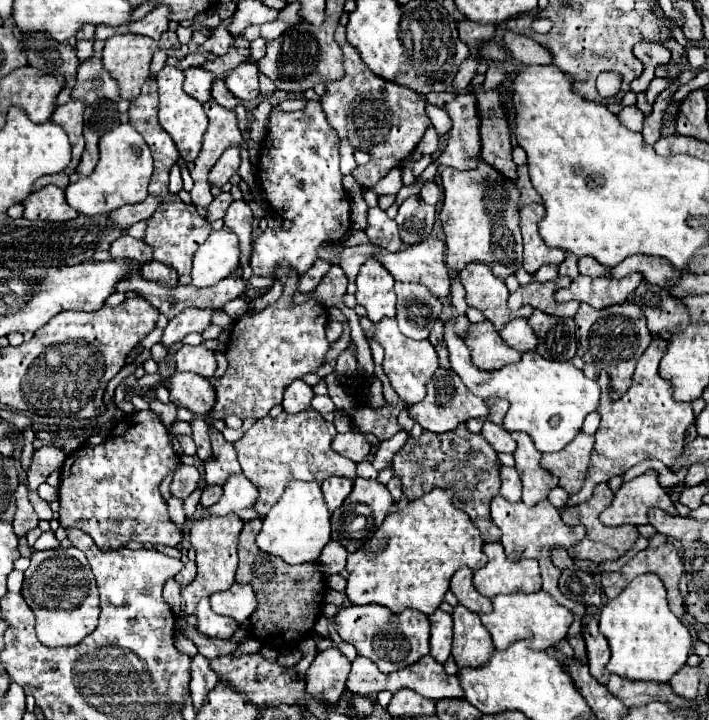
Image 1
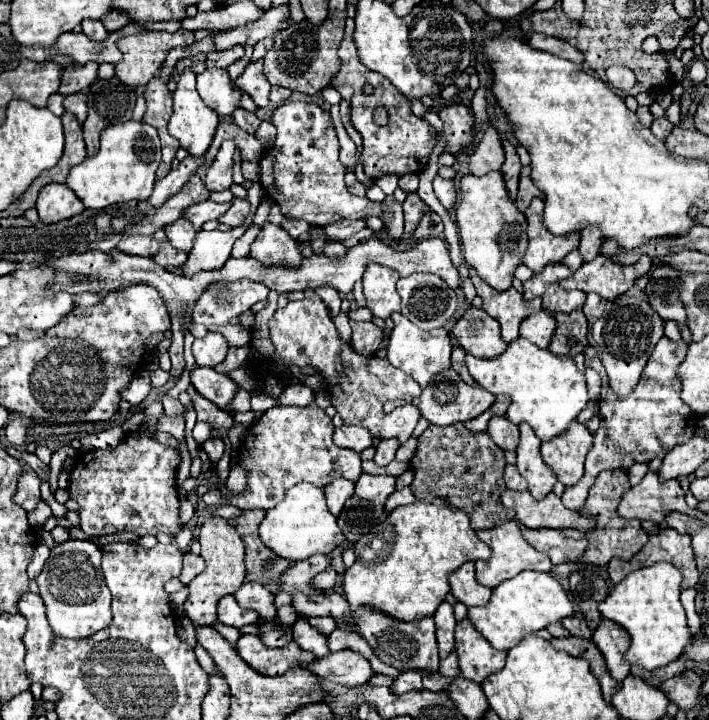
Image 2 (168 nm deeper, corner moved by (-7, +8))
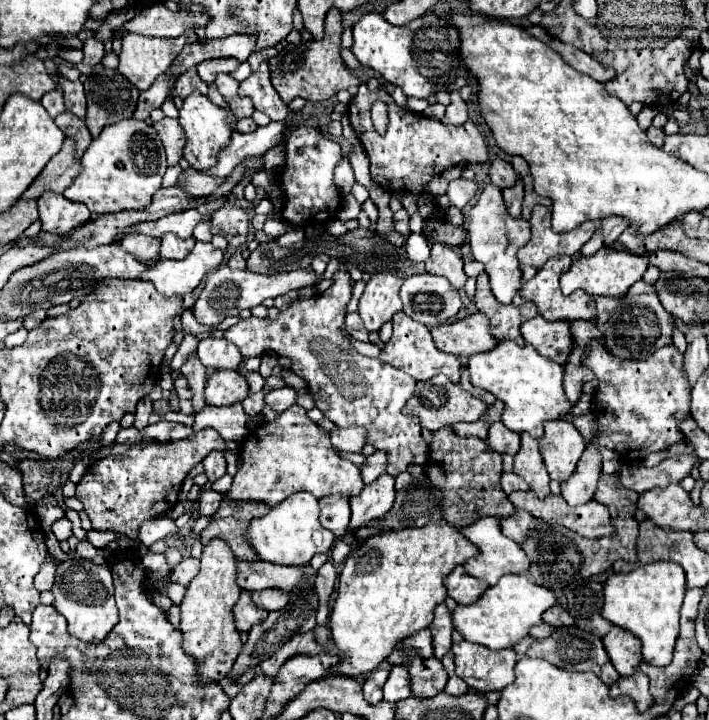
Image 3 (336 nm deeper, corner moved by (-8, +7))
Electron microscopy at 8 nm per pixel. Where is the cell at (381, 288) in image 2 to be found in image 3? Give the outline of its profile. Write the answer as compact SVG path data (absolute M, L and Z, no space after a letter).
M376 273L366 283L366 291L360 297L358 313L370 333L378 331L386 321L402 311L402 301L398 295L400 287L402 279L390 273Z

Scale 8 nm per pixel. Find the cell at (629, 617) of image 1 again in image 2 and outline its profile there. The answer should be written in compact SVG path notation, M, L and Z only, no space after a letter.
M657 562L649 568L641 568L625 576L611 594L599 604L603 618L621 624L631 638L625 652L625 660L633 666L643 666L647 670L657 670L681 658L685 648L691 644L693 636L687 626L685 610L679 602L681 592L681 572L669 562Z

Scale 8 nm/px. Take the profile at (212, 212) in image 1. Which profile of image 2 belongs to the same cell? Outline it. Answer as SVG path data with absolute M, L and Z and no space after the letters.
M205 200L205 202L197 202L197 204L189 206L185 210L185 216L193 222L195 228L201 228L205 222L217 220L219 216L223 216L229 208L231 208L231 202L219 204L219 202L213 202L213 200Z

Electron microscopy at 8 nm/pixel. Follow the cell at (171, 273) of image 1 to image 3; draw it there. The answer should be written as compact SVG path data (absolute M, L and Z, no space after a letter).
M166 233L162 235L162 247L160 247L160 257L162 259L182 259L190 253L190 249L194 247L196 239L180 239L174 233Z

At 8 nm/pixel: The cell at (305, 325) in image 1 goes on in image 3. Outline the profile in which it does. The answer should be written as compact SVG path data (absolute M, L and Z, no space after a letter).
M346 265L340 267L344 267L344 275L336 273L332 287L322 295L296 299L274 321L264 321L262 341L270 341L270 351L292 361L294 373L308 381L314 403L324 417L336 427L358 425L366 429L366 441L376 451L386 451L386 473L396 477L408 465L424 465L428 461L428 445L420 435L420 421L402 415L402 407L412 397L416 381L380 359L360 355L352 347L344 329L346 305L352 297L352 277Z

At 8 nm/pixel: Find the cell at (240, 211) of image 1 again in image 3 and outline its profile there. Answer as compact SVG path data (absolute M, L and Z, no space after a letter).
M228 201L224 207L212 213L210 217L210 231L212 235L222 235L230 247L242 247L248 241L248 215L242 207Z

